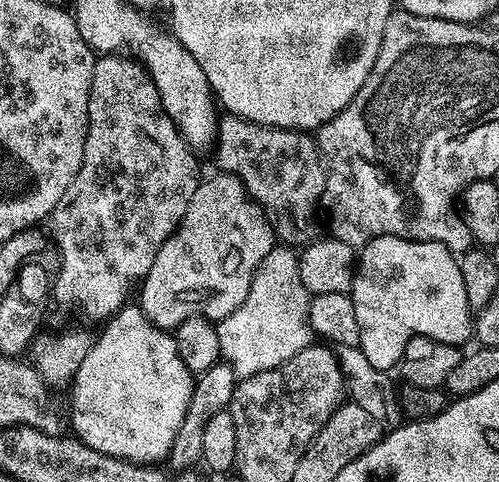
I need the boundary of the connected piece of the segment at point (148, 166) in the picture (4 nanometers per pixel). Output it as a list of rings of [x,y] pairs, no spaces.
[[[106,53],[101,57],[95,58],[94,68],[92,69],[92,89],[90,90],[90,96],[88,97],[88,129],[86,130],[86,144],[84,145],[84,161],[80,165],[80,173],[76,173],[76,177],[72,177],[72,185],[68,185],[68,189],[64,189],[64,197],[60,197],[58,204],[52,209],[52,213],[48,217],[48,224],[50,223],[50,231],[48,227],[48,235],[52,240],[53,246],[54,243],[58,246],[58,267],[59,271],[56,271],[56,274],[52,279],[52,299],[55,304],[59,303],[62,307],[71,307],[74,311],[79,311],[86,319],[91,319],[92,322],[101,324],[103,321],[110,318],[110,316],[115,315],[116,312],[121,307],[127,306],[128,300],[126,299],[130,295],[130,290],[137,288],[141,284],[142,280],[146,278],[148,269],[152,269],[152,261],[156,261],[156,253],[160,249],[160,245],[164,245],[164,241],[172,232],[178,228],[180,221],[184,217],[184,213],[188,213],[188,204],[192,202],[192,193],[196,193],[198,184],[200,182],[200,176],[198,176],[198,159],[199,156],[195,152],[190,150],[190,147],[184,141],[184,137],[178,131],[178,127],[172,120],[168,117],[168,113],[162,108],[162,102],[158,96],[158,90],[156,85],[152,80],[150,80],[150,75],[146,72],[145,67],[138,62],[137,59],[133,57],[127,57],[122,53]]]

